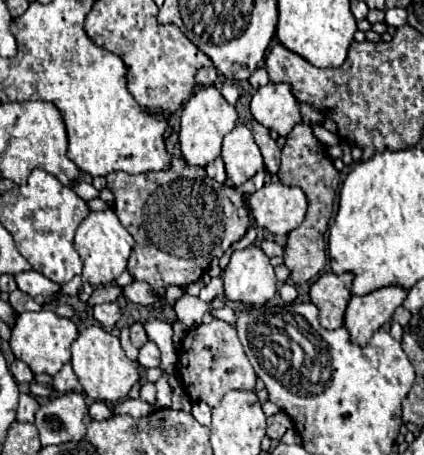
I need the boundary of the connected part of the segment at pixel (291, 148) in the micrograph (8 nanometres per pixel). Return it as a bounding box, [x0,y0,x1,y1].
[278,127,340,283]

